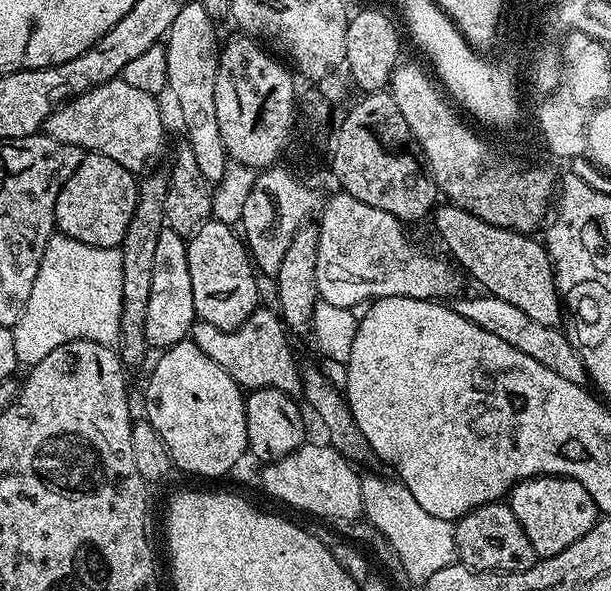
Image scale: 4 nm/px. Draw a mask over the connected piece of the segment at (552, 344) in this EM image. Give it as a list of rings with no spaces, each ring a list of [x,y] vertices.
[[[478,292],[475,298],[466,297],[455,297],[452,302],[454,310],[460,312],[464,320],[472,320],[472,324],[480,324],[484,332],[492,332],[492,336],[512,344],[512,348],[520,348],[524,356],[532,356],[532,360],[540,360],[544,368],[552,368],[552,372],[564,376],[564,380],[572,380],[572,384],[583,384],[587,381],[586,369],[582,366],[580,356],[574,350],[574,343],[563,331],[561,334],[558,326],[540,324],[524,312],[520,312],[520,308],[508,304],[508,300],[500,300],[485,292]]]

